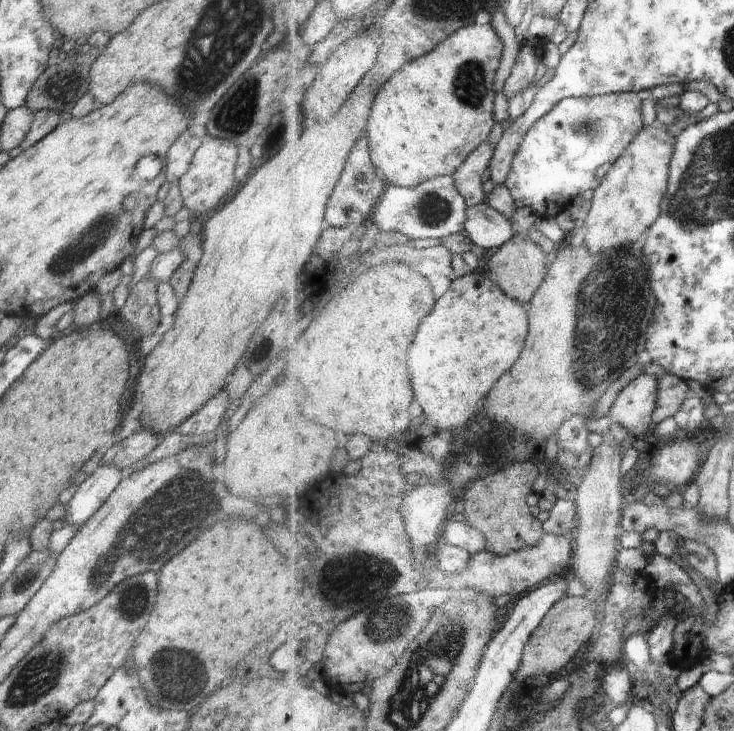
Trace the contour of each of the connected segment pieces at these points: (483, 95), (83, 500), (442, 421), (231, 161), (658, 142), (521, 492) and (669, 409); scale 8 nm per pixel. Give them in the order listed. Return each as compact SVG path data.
M493 23L469 24L458 30L456 34L450 35L445 41L442 41L436 49L429 54L424 54L410 62L406 63L393 77L382 87L378 93L377 101L374 102L373 114L368 125L368 137L370 139L371 157L378 170L384 174L386 180L392 185L412 187L418 186L423 182L432 180L436 177L455 175L457 170L469 160L475 150L478 150L492 134L492 128L496 124L497 115L494 113L494 100L496 100L496 81L497 72L504 58L504 41L500 38Z
M100 464L100 466L84 482L77 486L77 490L66 506L66 525L81 527L100 506L110 498L120 481L125 477L122 468L114 464Z
M470 272L454 279L449 290L437 301L437 306L422 321L422 330L410 348L410 376L414 378L416 398L430 422L438 428L466 426L498 380L520 360L528 338L528 307L508 296L494 275Z
M207 136L194 153L188 172L177 182L184 206L202 216L214 210L222 197L235 185L234 169L238 164L238 155L234 142Z
M660 122L648 126L638 134L638 138L626 150L624 156L618 159L617 165L609 172L606 180L595 190L593 206L584 222L587 227L585 243L590 252L606 252L612 248L626 248L634 244L643 243L645 237L656 224L662 214L662 202L669 194L670 170L674 158L675 136L670 134L670 129Z
M526 460L496 474L488 475L471 486L461 509L472 526L479 527L488 538L488 549L498 555L508 555L526 548L540 547L545 537L545 523L532 515L528 496L534 493L534 482L540 476L534 461Z
M666 372L659 379L660 398L658 398L658 408L654 413L655 426L676 416L690 396L688 381L681 376Z

